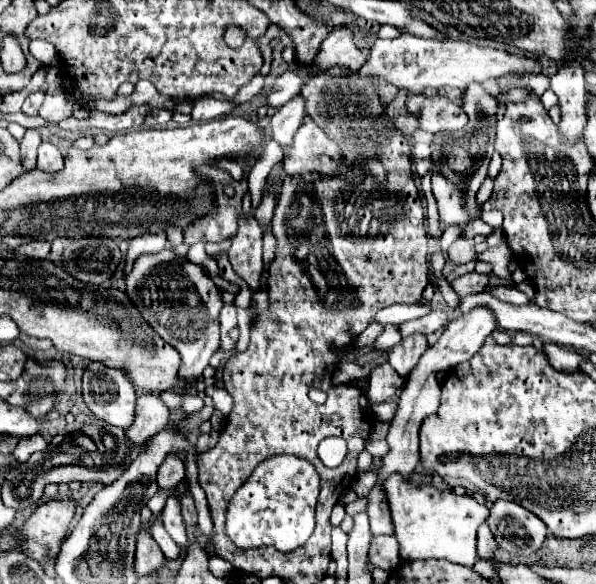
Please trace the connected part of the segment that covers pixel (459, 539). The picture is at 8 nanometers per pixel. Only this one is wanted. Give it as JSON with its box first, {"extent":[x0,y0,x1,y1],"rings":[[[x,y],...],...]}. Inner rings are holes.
{"extent":[386,474,490,566],"rings":[[[398,474],[386,482],[386,498],[390,498],[390,510],[394,516],[394,534],[400,542],[402,560],[426,560],[444,558],[454,564],[474,566],[476,554],[476,530],[486,522],[490,510],[478,504],[472,496],[456,494],[452,490],[436,490],[428,482],[402,482]]]}

